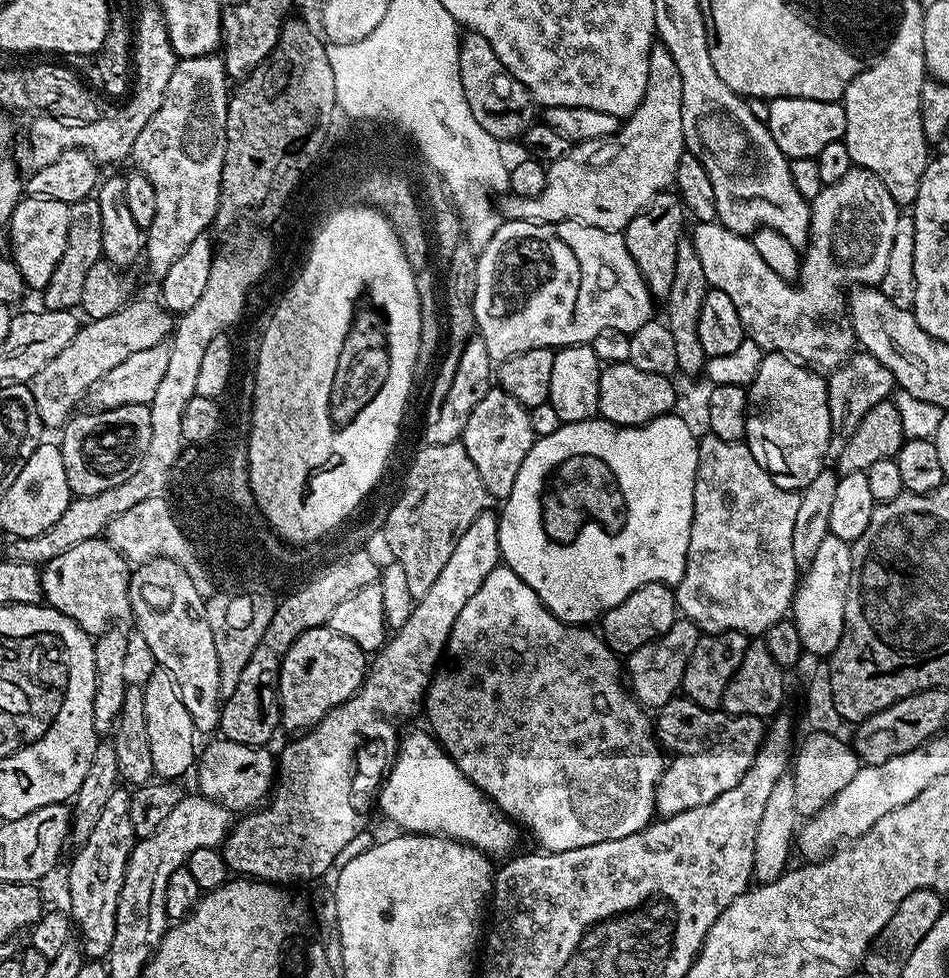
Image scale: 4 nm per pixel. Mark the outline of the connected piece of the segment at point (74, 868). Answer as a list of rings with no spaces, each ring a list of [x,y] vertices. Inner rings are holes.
[[[117,786],[114,794],[110,794],[94,830],[90,830],[90,838],[79,845],[76,857],[68,868],[67,907],[78,933],[80,949],[89,961],[103,961],[110,946],[114,946],[114,926],[118,926],[118,898],[122,894],[128,859],[136,841],[134,825],[130,822],[129,789]]]

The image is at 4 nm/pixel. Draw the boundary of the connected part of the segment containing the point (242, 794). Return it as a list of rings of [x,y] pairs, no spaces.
[[[216,738],[205,748],[203,745],[194,768],[194,776],[196,772],[196,780],[200,783],[199,795],[218,801],[233,814],[244,814],[255,809],[273,791],[278,776],[277,757],[273,753],[271,756],[268,751],[264,746],[251,748],[223,738]]]

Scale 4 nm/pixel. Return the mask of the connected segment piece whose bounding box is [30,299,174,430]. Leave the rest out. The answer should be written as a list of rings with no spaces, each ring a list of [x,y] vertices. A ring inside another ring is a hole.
[[[136,300],[119,308],[110,318],[88,320],[78,330],[74,342],[58,354],[58,358],[50,358],[46,366],[30,382],[34,402],[38,406],[38,414],[42,418],[45,429],[59,429],[68,423],[79,400],[83,401],[93,386],[110,370],[126,362],[130,354],[138,354],[138,350],[150,350],[150,346],[158,346],[169,339],[174,328],[174,316],[163,303],[152,300]]]

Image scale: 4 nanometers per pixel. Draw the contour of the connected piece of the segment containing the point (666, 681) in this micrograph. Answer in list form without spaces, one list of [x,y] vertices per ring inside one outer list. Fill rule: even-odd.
[[[680,618],[675,626],[666,630],[666,634],[629,653],[628,664],[626,660],[626,678],[632,695],[643,707],[659,708],[673,699],[683,685],[686,664],[690,660],[690,654],[694,654],[694,646],[699,642],[701,635],[700,629],[691,620]]]

